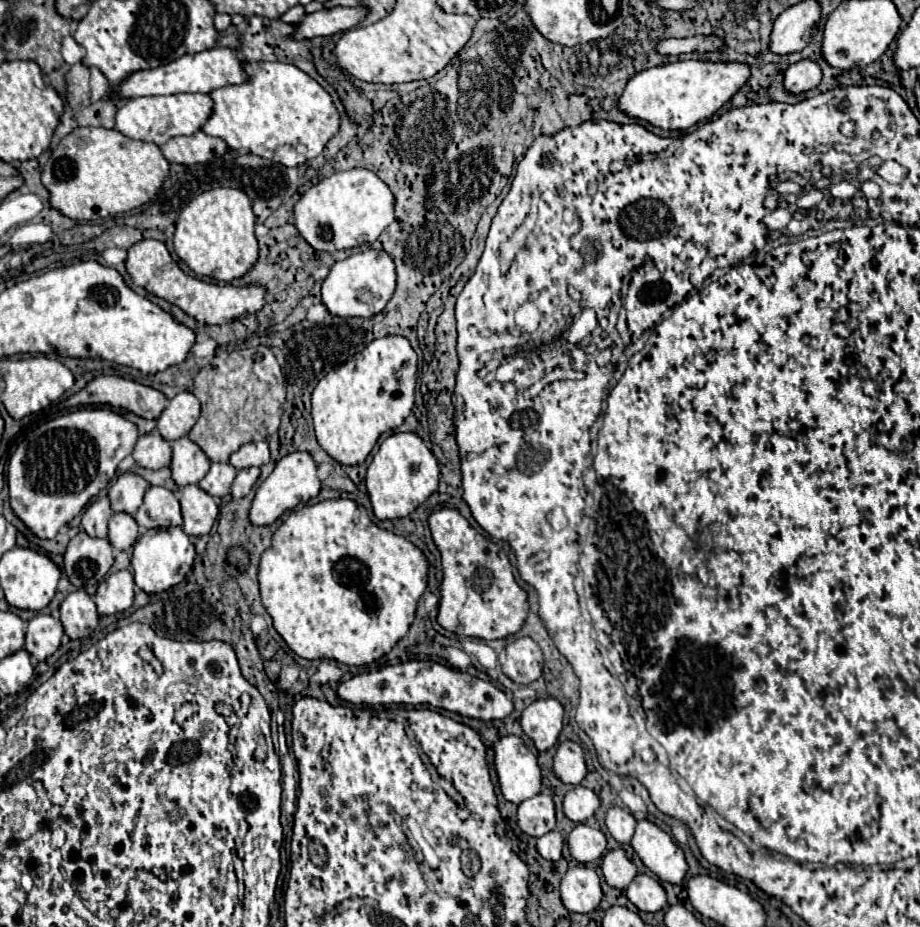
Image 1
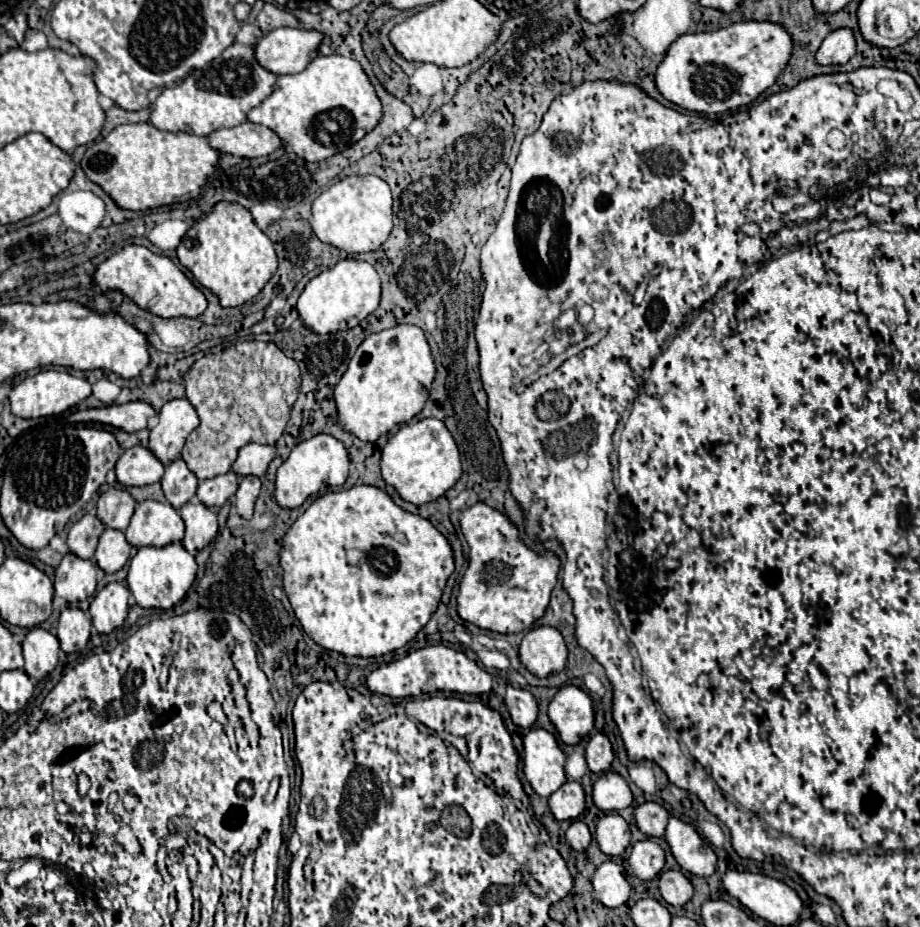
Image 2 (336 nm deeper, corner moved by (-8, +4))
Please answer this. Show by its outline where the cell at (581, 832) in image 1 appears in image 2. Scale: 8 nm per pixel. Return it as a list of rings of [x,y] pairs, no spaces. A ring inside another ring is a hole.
[[[608,813],[598,821],[594,837],[602,853],[618,857],[630,845],[630,827],[618,813]]]

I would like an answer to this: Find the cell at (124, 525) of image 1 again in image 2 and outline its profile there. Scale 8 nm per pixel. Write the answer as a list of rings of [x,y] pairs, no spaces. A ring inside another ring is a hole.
[[[106,527],[104,533],[100,535],[100,543],[98,543],[94,561],[106,573],[114,573],[126,565],[130,557],[130,547],[132,545],[126,541],[126,535],[122,531]]]

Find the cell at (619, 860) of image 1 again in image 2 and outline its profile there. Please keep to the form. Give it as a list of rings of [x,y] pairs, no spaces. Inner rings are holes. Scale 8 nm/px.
[[[650,839],[638,841],[632,847],[632,853],[628,857],[628,865],[638,879],[642,879],[642,881],[654,879],[664,867],[664,851],[658,843],[654,843]]]

